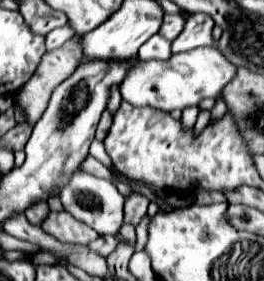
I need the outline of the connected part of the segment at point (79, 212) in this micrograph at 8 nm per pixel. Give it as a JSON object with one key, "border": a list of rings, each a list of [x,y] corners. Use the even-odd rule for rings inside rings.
{"border":[[[77,170],[71,174],[69,182],[61,188],[59,192],[61,204],[63,208],[75,216],[77,220],[89,224],[97,234],[107,236],[107,234],[117,234],[121,224],[123,224],[123,204],[125,204],[125,196],[117,190],[117,186],[111,180],[103,180],[97,178],[93,174],[87,174],[83,170]]]}

